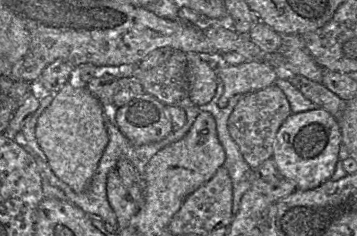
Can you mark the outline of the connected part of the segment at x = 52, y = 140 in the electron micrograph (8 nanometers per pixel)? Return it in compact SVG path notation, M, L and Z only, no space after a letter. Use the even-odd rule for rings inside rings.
M66 84L40 115L35 133L54 175L75 193L86 191L109 142L105 115L98 99L86 86L75 88Z

